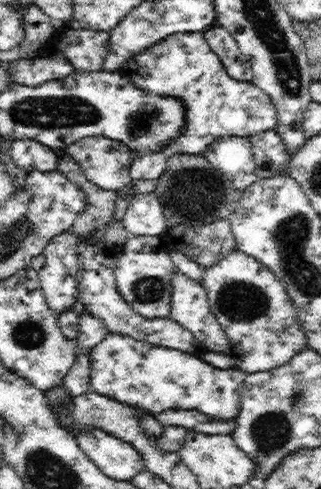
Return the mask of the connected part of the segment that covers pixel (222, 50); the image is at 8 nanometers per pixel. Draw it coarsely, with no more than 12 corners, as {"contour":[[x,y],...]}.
{"contour":[[223,27],[203,32],[223,67],[237,80],[252,81],[248,56]]}

